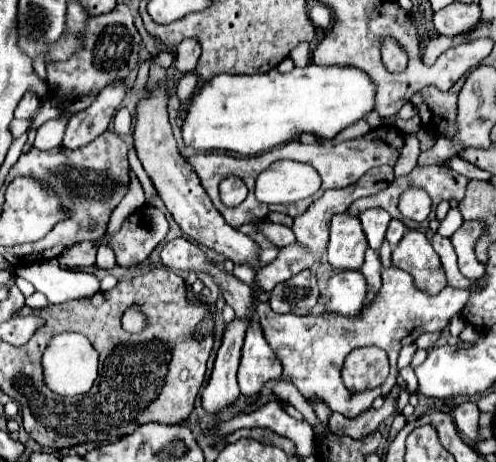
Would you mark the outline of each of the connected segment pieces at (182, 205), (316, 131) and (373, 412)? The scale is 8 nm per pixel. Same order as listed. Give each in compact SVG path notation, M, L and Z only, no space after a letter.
M154 89L148 99L138 103L138 121L136 121L136 129L134 129L134 141L136 141L136 153L144 165L144 171L152 179L164 205L168 207L168 211L172 213L172 217L176 219L176 223L182 227L182 231L186 235L190 235L196 243L224 255L234 265L248 265L254 271L260 271L262 269L262 263L258 261L260 245L254 243L248 235L240 233L238 229L232 229L224 221L224 217L220 217L218 209L212 205L210 197L204 193L204 187L200 185L198 175L186 163L186 159L178 153L176 139L174 139L172 127L168 123L166 103L168 103L168 99L162 89Z
M314 65L280 73L216 75L190 101L184 119L184 143L202 151L232 151L260 155L296 139L300 133L332 139L374 111L376 85L368 73L352 65Z
M396 385L392 389L392 393L388 395L388 399L384 401L384 407L382 409L368 409L364 415L358 415L356 419L346 419L346 417L340 417L338 413L334 413L330 417L330 431L332 433L342 433L342 435L348 435L348 437L354 437L354 439L362 439L366 437L368 433L372 433L374 429L378 429L378 425L394 413L394 405L396 405L396 399L400 395L400 387Z

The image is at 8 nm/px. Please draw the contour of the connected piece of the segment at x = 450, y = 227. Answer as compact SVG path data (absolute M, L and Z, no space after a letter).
M450 209L448 211L448 215L444 217L444 221L440 221L440 229L438 229L438 233L442 235L442 237L450 237L460 225L462 225L462 215L460 215L460 211L458 209Z

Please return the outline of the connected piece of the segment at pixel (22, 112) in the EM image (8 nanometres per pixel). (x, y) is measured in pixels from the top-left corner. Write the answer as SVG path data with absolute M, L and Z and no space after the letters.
M26 93L22 97L22 101L18 103L18 107L16 107L16 119L28 119L28 117L32 117L32 113L38 107L38 103L40 101L38 101L38 97L34 93Z

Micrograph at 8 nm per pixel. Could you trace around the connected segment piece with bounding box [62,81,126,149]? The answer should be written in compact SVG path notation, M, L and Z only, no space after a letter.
M124 81L106 85L106 89L96 95L94 103L86 111L80 111L72 117L72 121L66 127L66 137L62 145L68 149L78 149L102 135L108 129L110 119L116 115L116 109L120 107L124 95Z

